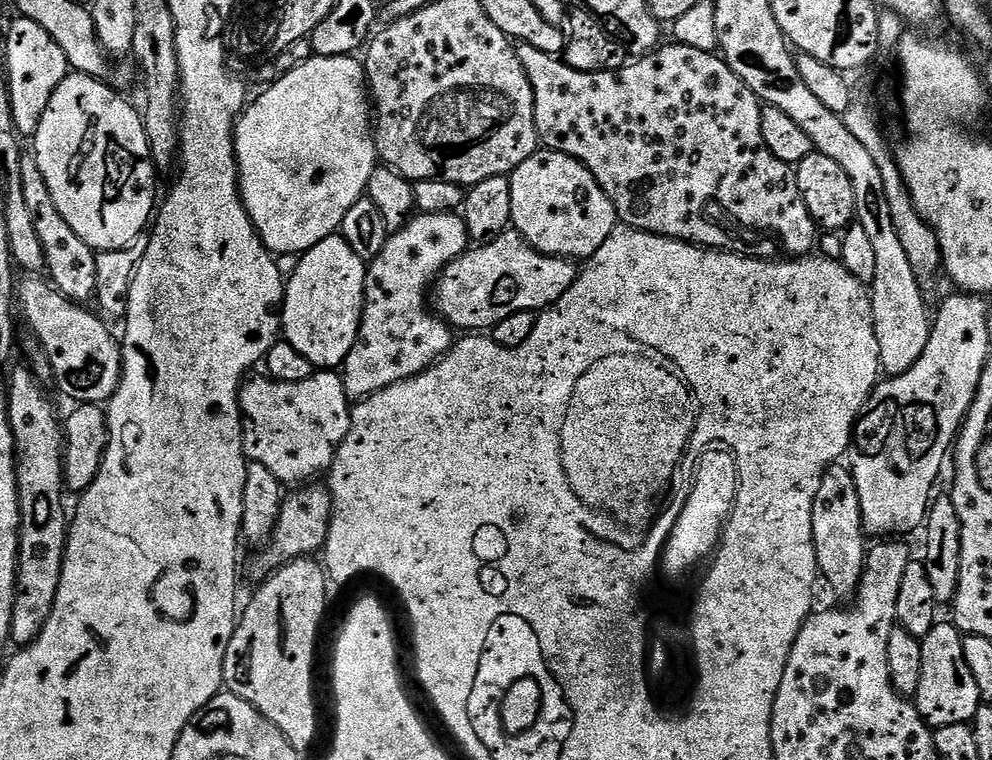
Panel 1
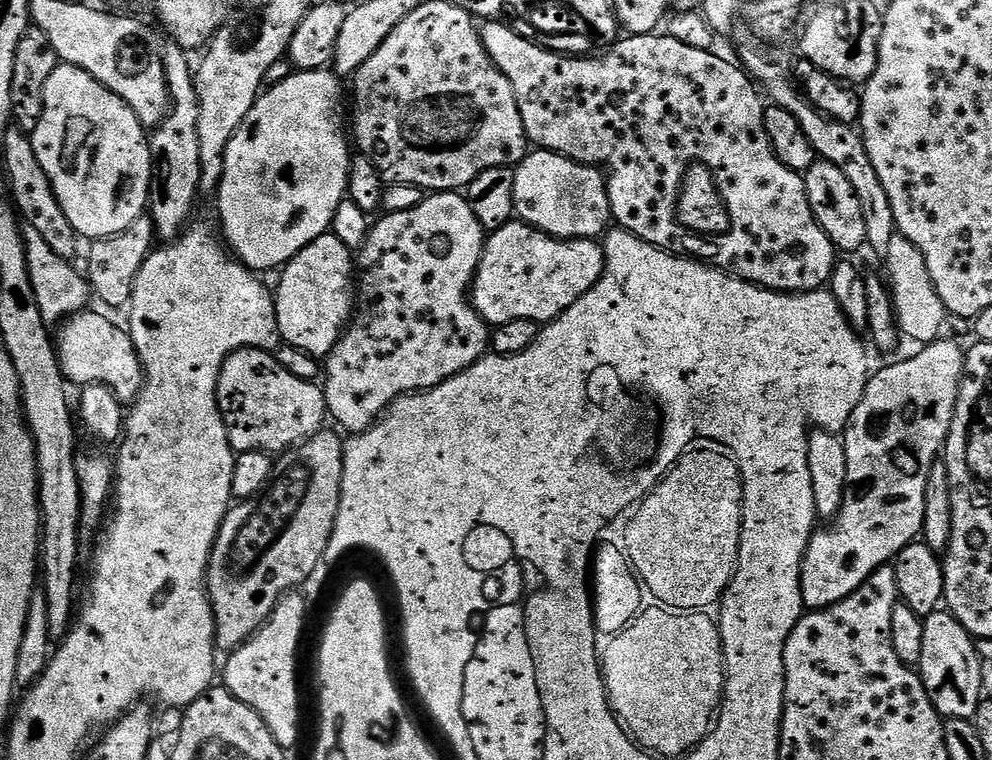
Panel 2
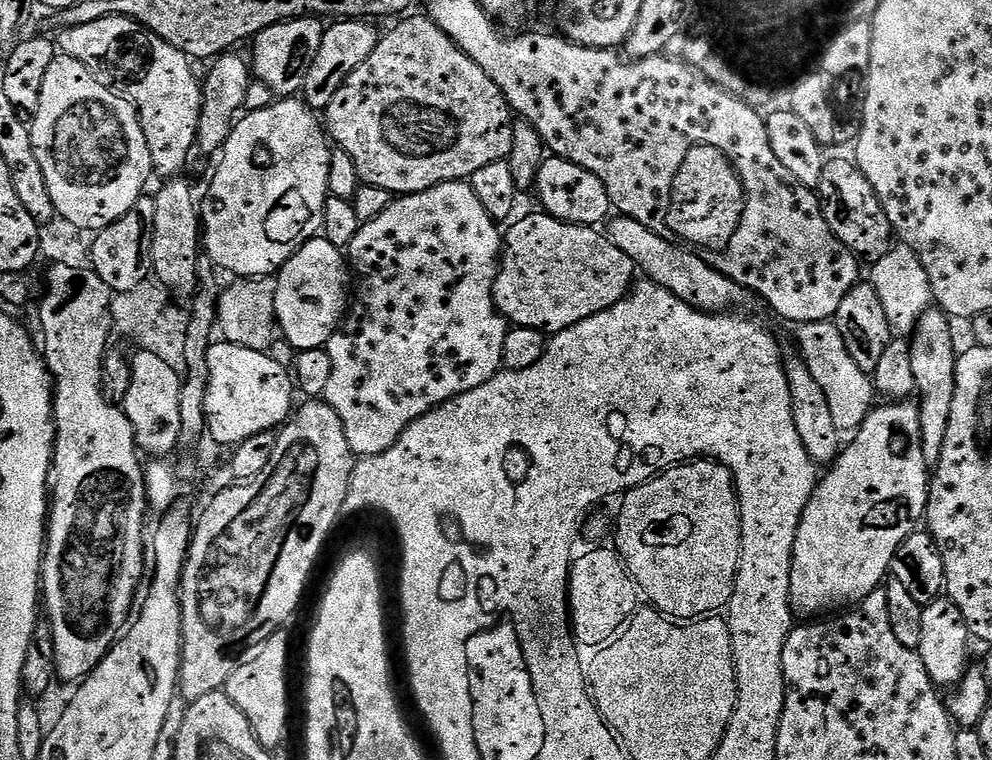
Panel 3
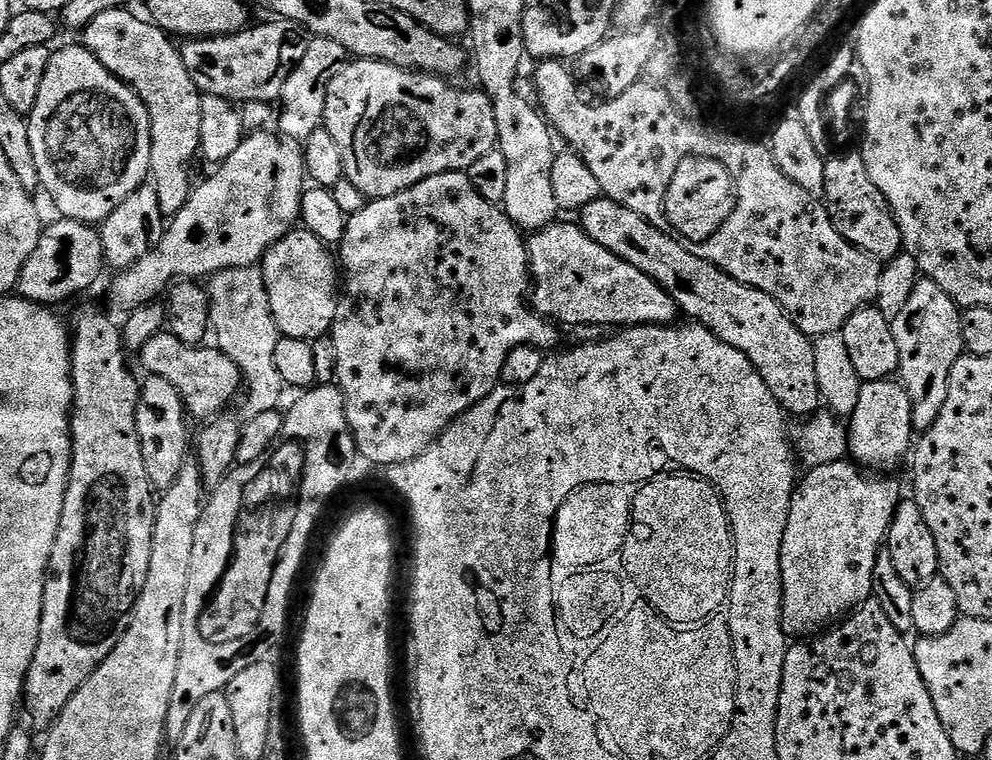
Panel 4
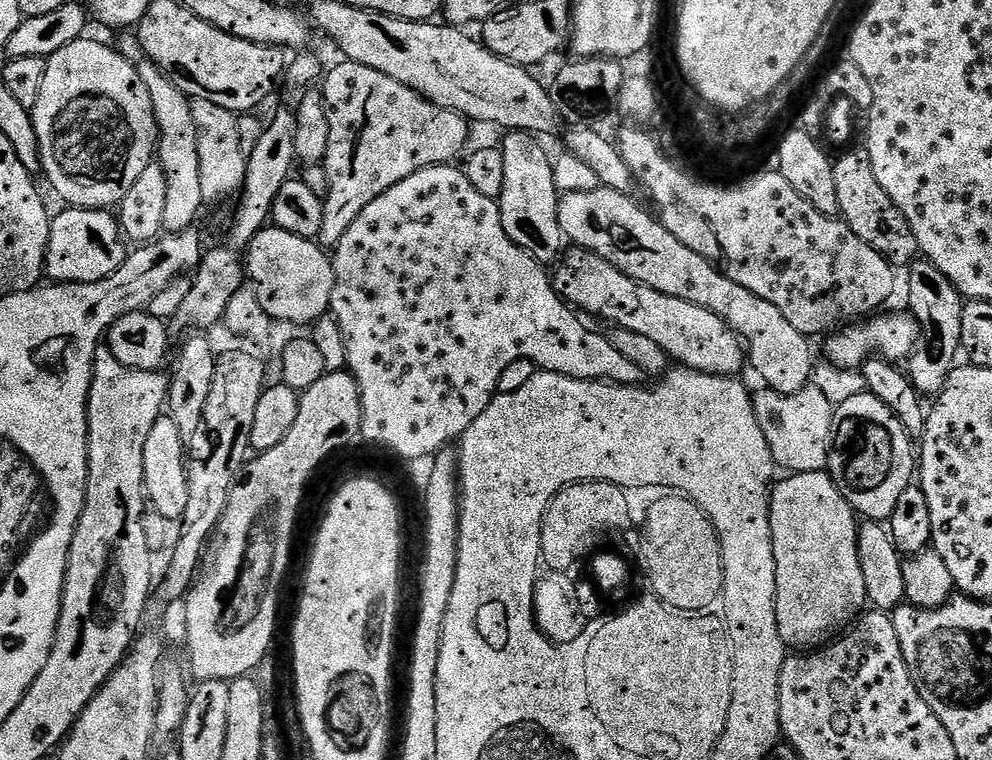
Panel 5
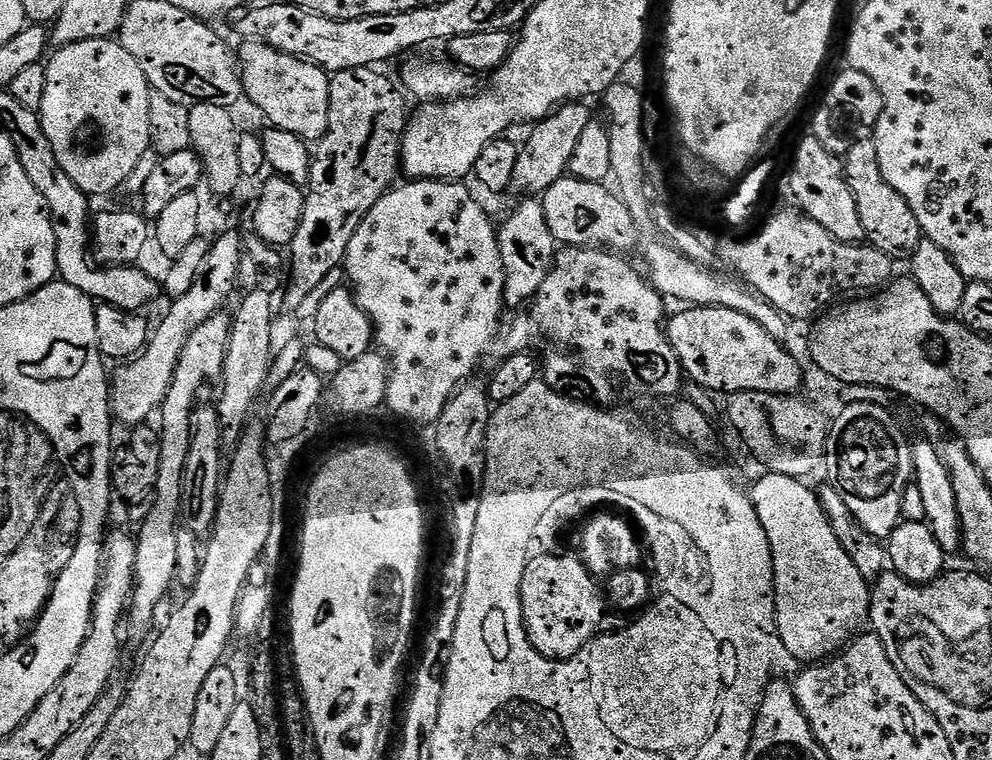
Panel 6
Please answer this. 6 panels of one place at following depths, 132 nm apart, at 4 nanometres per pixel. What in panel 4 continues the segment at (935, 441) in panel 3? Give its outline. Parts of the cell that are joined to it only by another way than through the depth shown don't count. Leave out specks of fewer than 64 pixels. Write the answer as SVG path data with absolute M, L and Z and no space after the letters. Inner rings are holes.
M920 278L891 326L900 355L898 376L912 403L912 427L923 434L938 422L938 414L942 414L950 390L950 370L954 370L954 362L966 352L962 309L938 282Z

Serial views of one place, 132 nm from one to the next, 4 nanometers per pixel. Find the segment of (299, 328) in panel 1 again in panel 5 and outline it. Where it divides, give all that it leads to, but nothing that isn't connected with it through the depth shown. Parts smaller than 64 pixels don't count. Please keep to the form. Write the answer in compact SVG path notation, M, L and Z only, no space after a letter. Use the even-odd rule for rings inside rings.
M266 226L251 240L246 249L246 270L267 316L275 321L312 324L329 311L334 272L332 259L325 252L317 241L275 226Z

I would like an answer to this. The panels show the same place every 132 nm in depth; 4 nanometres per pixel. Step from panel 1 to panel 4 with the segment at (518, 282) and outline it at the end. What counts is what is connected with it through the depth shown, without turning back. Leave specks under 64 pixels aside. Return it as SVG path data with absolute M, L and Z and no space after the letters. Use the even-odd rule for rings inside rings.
M557 222L540 232L531 233L526 240L530 270L534 287L530 292L530 303L541 316L564 324L617 324L617 329L637 328L640 324L675 324L678 307L676 299L654 278L642 274L638 266L618 258L606 246L598 246L594 238L584 233L579 223Z

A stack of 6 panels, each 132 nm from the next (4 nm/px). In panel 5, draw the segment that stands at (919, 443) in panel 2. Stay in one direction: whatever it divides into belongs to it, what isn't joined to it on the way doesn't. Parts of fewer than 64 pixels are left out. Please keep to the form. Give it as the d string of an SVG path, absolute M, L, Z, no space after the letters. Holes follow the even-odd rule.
M827 471L793 472L772 489L770 530L776 563L778 634L792 650L819 650L835 641L865 611L866 578L862 578L858 513Z

